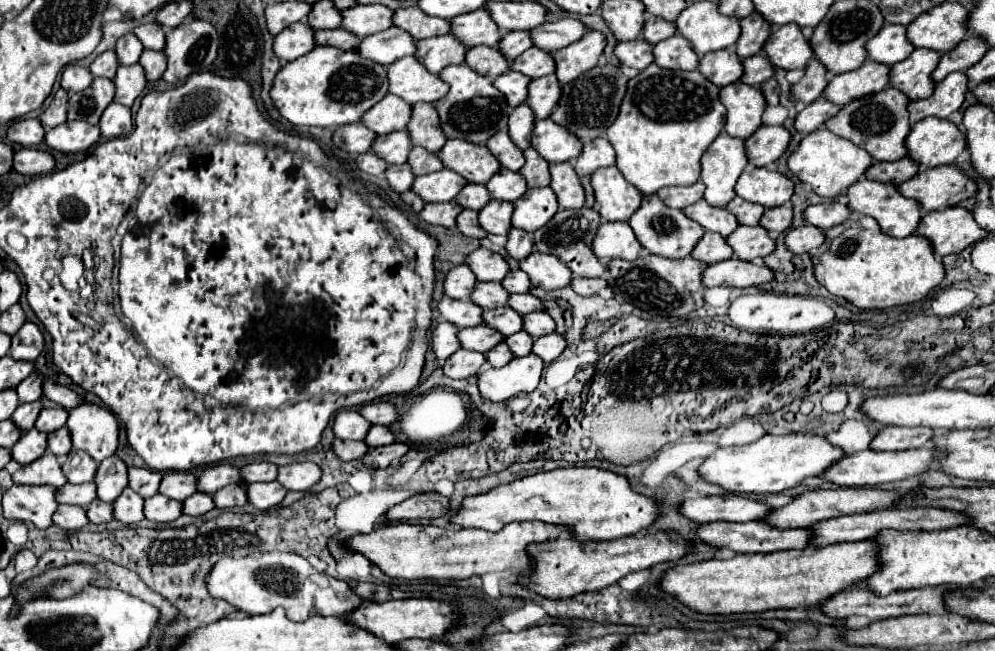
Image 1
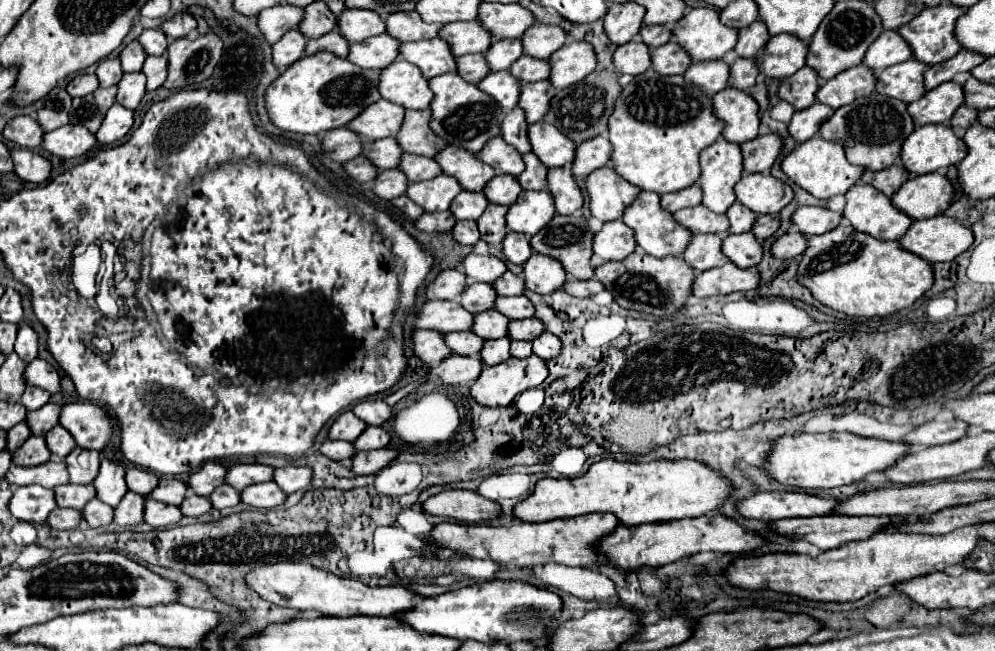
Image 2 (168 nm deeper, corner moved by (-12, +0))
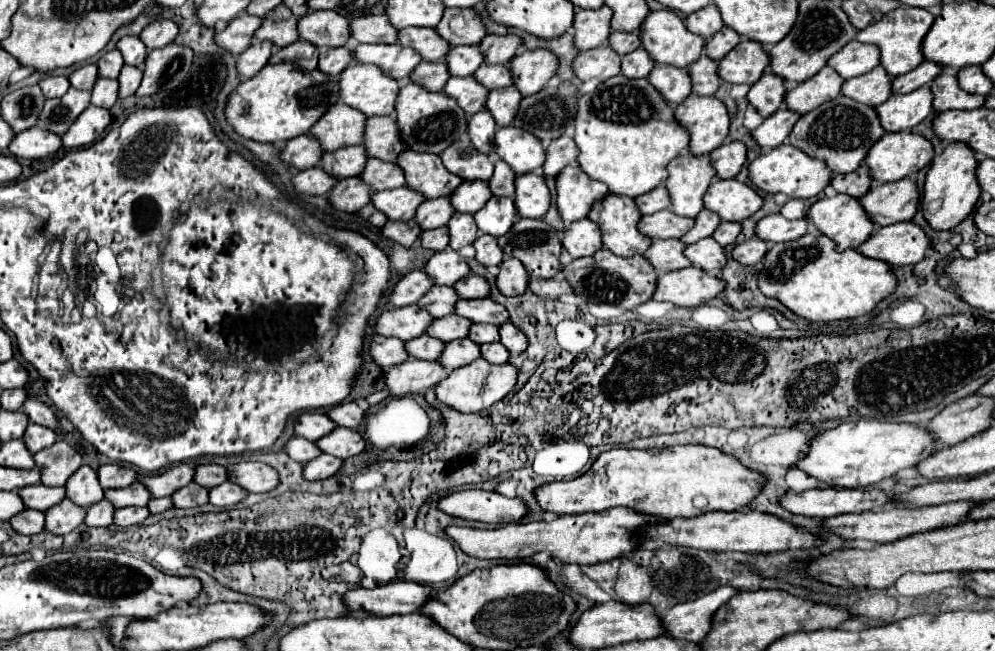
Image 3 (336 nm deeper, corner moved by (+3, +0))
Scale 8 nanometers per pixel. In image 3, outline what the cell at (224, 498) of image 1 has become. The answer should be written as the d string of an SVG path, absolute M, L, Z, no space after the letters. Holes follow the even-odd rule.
M191 482L189 486L175 490L171 498L173 498L175 508L195 508L195 506L207 504L207 490L203 486L197 486L195 482Z

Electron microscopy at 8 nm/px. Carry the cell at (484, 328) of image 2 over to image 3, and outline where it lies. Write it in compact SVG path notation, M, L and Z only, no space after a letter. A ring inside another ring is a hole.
M449 314L445 318L437 318L429 324L427 334L441 340L441 342L451 342L457 338L465 338L469 334L471 322L465 318L457 318L457 314Z

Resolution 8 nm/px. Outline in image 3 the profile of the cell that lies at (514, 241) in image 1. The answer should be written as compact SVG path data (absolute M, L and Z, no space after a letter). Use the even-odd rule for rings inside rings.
M489 234L479 236L473 242L473 248L475 248L475 260L483 266L499 266L503 260L503 252L499 250L497 240Z

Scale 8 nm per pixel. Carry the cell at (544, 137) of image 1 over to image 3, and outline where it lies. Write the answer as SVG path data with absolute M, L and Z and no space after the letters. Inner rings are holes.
M499 128L493 138L495 154L511 166L515 174L527 174L545 162L545 148L541 142L519 128Z

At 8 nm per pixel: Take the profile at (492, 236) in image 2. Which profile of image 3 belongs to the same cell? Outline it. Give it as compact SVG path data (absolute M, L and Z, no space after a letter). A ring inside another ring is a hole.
M453 214L453 218L447 224L449 228L449 246L453 250L459 250L461 246L473 244L477 238L477 226L473 222L473 216L469 214Z

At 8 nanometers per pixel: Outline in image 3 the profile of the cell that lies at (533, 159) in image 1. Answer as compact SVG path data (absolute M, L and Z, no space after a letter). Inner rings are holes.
M497 160L493 178L489 178L487 184L489 184L489 190L493 192L493 196L513 196L515 194L513 180L515 180L513 170L509 170L509 166L505 162Z

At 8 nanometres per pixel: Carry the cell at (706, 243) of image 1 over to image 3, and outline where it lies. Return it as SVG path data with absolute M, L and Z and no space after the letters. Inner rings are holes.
M653 240L649 250L645 250L645 260L651 262L651 266L657 270L657 274L671 272L671 270L681 270L691 266L691 262L683 256L685 244L681 240Z

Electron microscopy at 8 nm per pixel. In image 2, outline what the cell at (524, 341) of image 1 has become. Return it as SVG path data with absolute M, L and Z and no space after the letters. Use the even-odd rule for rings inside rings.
M512 340L510 354L516 358L528 358L532 354L532 342L528 340Z

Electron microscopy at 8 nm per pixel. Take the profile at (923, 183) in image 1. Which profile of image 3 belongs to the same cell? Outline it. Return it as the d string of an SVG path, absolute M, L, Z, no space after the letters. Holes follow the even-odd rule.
M909 178L879 184L871 188L865 198L859 198L861 208L877 226L889 226L895 222L911 220L917 212L917 202L917 184Z

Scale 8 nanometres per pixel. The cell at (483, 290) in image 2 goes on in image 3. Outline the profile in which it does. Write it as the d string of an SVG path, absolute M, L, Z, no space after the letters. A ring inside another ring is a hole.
M431 286L431 290L417 302L423 310L427 310L433 318L441 318L447 314L453 314L453 306L457 302L457 294L453 286Z

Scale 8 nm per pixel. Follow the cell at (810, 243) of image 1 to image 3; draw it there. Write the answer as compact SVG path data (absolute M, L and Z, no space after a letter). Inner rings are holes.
M751 238L751 240L745 240L745 242L741 242L741 244L735 244L731 256L733 256L737 262L741 262L741 264L751 266L751 264L761 262L763 256L765 256L765 252L767 252L765 242L759 240L759 238Z

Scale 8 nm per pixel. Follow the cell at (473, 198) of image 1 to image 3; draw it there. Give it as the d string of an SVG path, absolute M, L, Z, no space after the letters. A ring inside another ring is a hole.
M437 198L437 200L427 200L417 208L415 214L415 222L419 224L421 230L433 230L433 228L441 228L449 222L449 218L453 216L453 206L449 202L449 198Z

